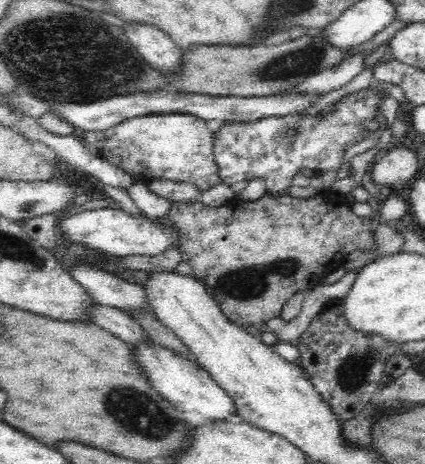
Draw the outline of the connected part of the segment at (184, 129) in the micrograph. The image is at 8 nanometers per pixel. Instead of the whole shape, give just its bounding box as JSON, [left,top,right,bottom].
[100,113,220,191]

